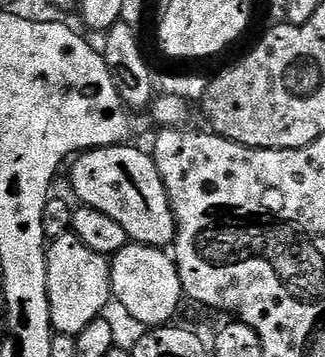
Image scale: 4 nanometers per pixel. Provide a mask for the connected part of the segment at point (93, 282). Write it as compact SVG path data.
M70 233L54 239L46 247L47 251L47 295L49 296L49 316L51 328L56 334L81 333L93 320L97 320L106 310L107 305L112 305L111 293L111 264L104 255L93 252L93 248L85 248L76 234Z

